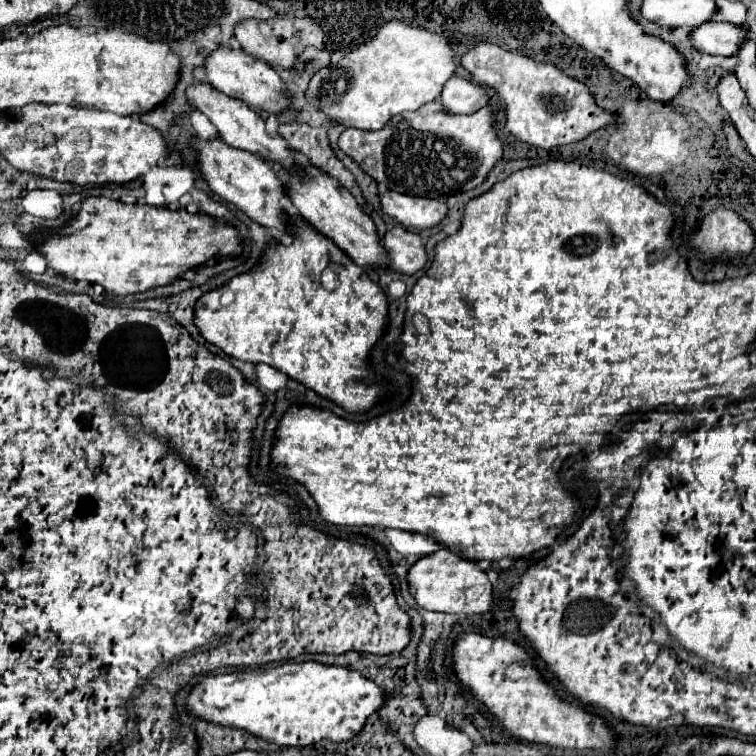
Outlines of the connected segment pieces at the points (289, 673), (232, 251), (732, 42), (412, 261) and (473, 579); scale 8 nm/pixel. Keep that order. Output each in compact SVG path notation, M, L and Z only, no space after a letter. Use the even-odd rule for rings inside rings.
M314 661L284 663L268 671L234 671L204 677L188 697L188 711L200 719L232 725L276 745L314 745L322 739L348 741L380 711L386 691L360 671Z
M90 197L82 201L80 213L70 221L66 231L50 235L38 251L46 257L48 267L76 281L98 283L110 295L134 295L154 287L168 285L182 273L206 265L210 259L226 259L242 255L242 237L224 219L212 219L204 213L188 213L186 209L158 209L150 205L126 205L106 197Z
M704 23L692 31L694 47L710 55L736 55L746 41L746 29L732 23Z
M398 225L386 233L382 243L390 253L390 267L396 273L414 275L416 271L424 269L428 255L424 249L424 241L418 233L412 233Z
M448 549L436 551L428 557L422 557L418 563L414 563L408 573L408 583L412 589L416 589L414 597L418 605L428 611L458 613L458 615L484 615L492 611L494 607L492 583L486 571L482 571L476 561L454 555Z

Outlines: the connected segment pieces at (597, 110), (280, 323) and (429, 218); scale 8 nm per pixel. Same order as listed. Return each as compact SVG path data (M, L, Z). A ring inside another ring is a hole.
M480 43L462 57L462 65L480 85L496 89L506 105L506 127L520 141L552 149L586 139L592 131L616 123L616 117L596 105L590 89L554 67L520 53L502 53L498 45Z
M294 225L294 233L290 235L294 237L292 245L278 243L268 247L260 267L230 279L230 283L222 289L206 293L198 303L200 307L196 307L194 323L200 335L208 343L220 347L228 357L254 365L270 365L304 387L316 391L320 397L340 405L348 413L366 413L378 401L376 389L368 387L374 377L370 353L388 325L388 297L362 267L354 265L346 253L342 253L330 239L316 233L310 225L302 229ZM324 269L334 271L340 279L340 285L334 291L324 289L320 283Z
M386 191L380 195L382 209L392 219L402 223L404 227L416 229L430 229L436 227L446 215L446 203L428 197L410 197L396 191Z

